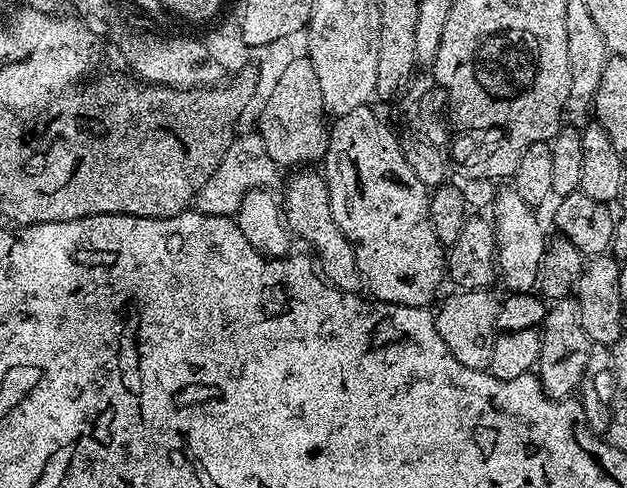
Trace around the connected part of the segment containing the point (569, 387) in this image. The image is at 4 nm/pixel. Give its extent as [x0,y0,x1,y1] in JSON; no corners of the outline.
[536,296,591,401]

